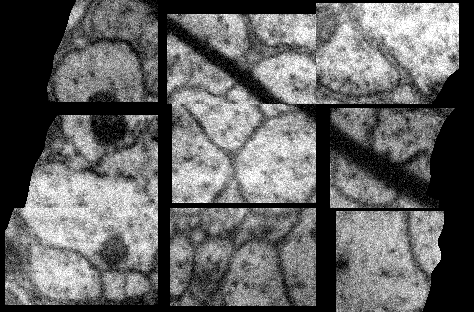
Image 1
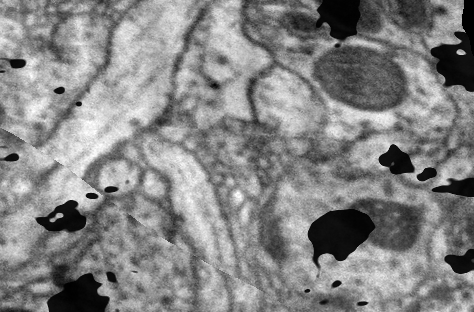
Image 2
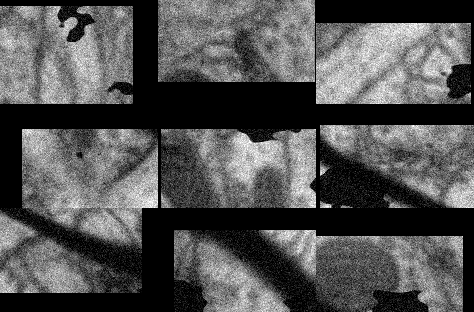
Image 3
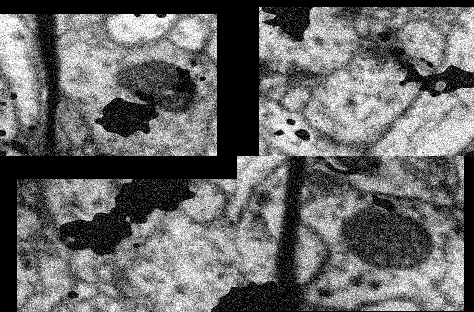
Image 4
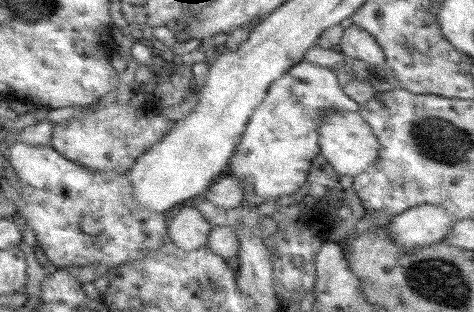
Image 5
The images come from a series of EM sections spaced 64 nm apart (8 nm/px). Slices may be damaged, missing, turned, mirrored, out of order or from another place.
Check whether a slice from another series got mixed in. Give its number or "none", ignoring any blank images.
1

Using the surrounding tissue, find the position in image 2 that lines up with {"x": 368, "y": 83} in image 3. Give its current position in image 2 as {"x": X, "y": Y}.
{"x": 205, "y": 11}

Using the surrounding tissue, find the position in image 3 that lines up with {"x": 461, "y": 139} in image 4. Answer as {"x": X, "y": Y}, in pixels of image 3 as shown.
{"x": 7, "y": 245}

